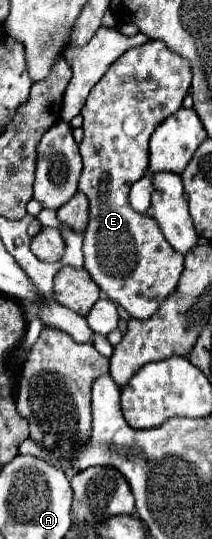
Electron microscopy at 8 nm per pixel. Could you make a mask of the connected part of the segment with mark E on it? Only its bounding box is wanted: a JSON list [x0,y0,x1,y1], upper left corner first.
[79,41,191,319]

